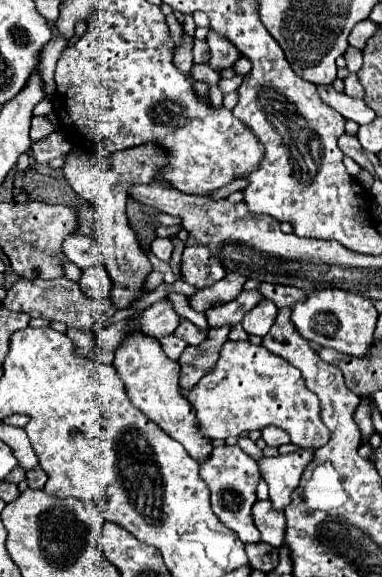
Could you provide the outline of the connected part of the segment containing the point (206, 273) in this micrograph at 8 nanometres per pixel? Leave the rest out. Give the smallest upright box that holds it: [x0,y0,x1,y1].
[182,245,226,289]

